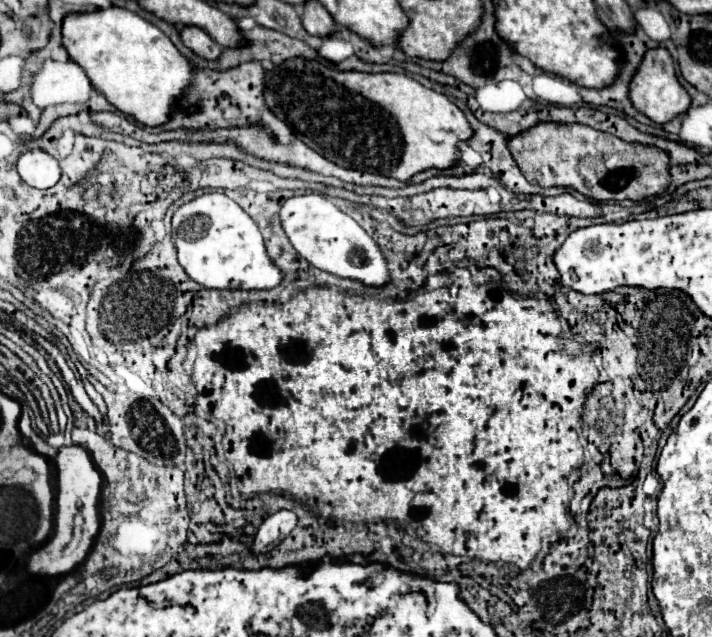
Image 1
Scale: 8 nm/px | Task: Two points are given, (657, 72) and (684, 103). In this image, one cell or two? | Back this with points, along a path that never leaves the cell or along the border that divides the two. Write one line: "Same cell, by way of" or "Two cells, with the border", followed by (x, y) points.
Same cell, by way of (683, 99)

